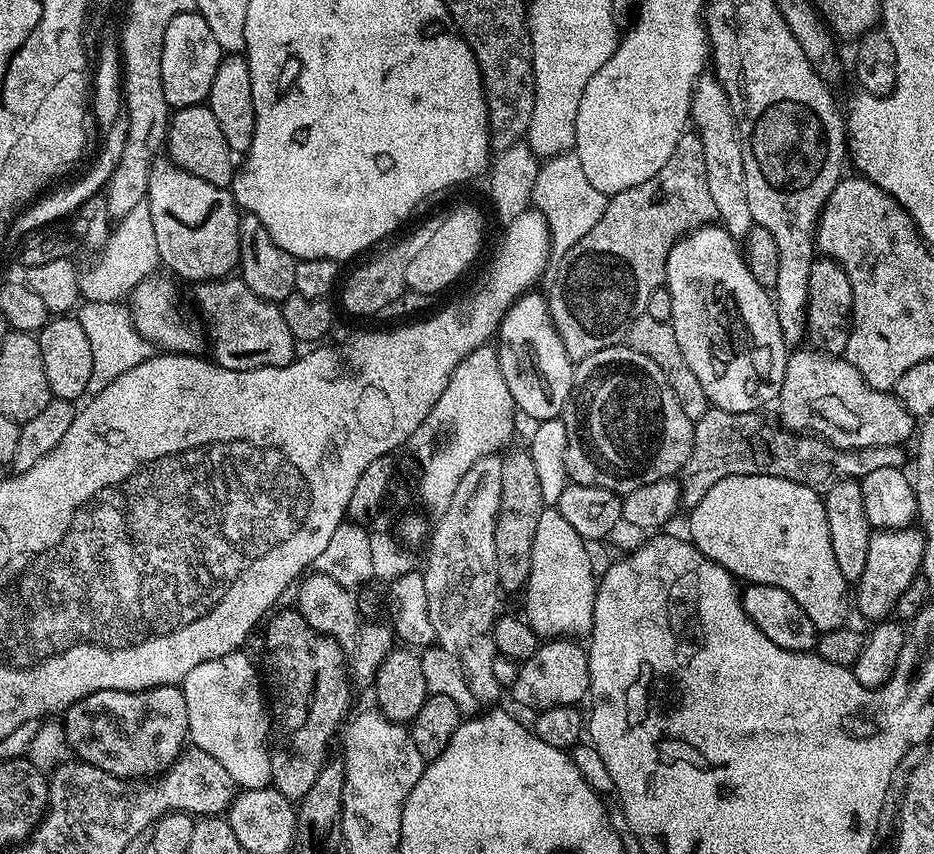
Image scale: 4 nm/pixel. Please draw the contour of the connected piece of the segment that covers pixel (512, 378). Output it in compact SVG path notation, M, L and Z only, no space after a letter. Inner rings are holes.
M533 290L518 297L502 318L496 357L506 378L506 390L523 415L543 421L559 417L572 393L574 361L566 354L562 338L552 321L548 298L543 291Z

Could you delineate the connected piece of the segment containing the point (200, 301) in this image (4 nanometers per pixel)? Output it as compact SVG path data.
M225 278L206 280L195 285L196 308L206 333L206 344L211 359L226 370L254 370L255 368L281 368L297 359L297 341L293 340L282 318L280 304L258 298L243 280Z

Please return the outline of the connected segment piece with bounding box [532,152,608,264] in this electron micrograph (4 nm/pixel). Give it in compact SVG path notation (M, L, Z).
M574 152L551 156L541 163L533 190L533 207L546 218L551 246L549 255L553 263L561 263L602 218L608 198L595 190L583 173L582 164Z

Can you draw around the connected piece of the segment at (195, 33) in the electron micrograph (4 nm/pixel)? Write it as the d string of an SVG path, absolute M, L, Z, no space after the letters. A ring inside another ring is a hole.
M183 12L170 18L170 26L166 26L166 38L162 38L162 94L169 109L204 104L221 59L218 41L214 39L210 26L206 26L206 18L202 18L199 12Z

